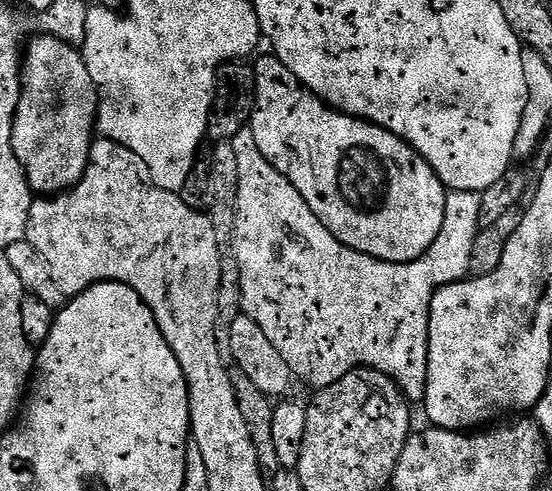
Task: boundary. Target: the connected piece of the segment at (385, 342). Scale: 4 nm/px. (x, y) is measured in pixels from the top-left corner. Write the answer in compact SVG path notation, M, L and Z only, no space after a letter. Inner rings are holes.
M245 127L242 131L238 131L238 135L232 138L230 144L234 151L234 159L238 159L238 167L236 168L238 191L236 192L234 234L236 233L236 261L240 264L240 305L244 308L241 309L243 316L254 319L254 323L258 323L258 327L262 327L262 331L266 331L266 336L270 339L270 343L274 343L274 347L278 347L279 353L282 354L282 359L286 359L286 363L292 368L293 374L299 380L301 377L302 380L316 385L315 387L333 385L338 383L338 379L342 379L350 371L363 367L374 369L376 372L384 373L392 378L399 385L400 389L403 390L404 396L408 398L409 402L423 402L426 383L428 382L430 303L439 289L447 285L453 285L455 281L465 280L469 276L470 251L474 251L474 239L480 234L482 228L480 224L480 212L482 211L480 194L471 193L470 191L449 192L446 201L446 219L442 225L442 231L438 235L438 239L434 239L432 246L418 259L407 261L406 263L379 261L370 255L359 253L350 247L346 247L330 232L314 215L314 211L310 211L306 199L302 199L302 195L289 183L287 177L282 176L264 158L262 151L258 151L258 143L254 141L254 131L251 127Z

